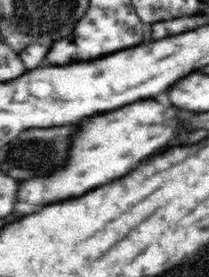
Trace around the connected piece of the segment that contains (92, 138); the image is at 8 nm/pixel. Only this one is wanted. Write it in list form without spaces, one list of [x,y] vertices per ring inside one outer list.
[[[154,99],[134,101],[116,111],[96,115],[80,125],[70,149],[68,165],[50,177],[24,181],[24,187],[20,187],[20,201],[34,205],[56,203],[56,199],[68,199],[68,195],[76,195],[76,191],[88,191],[88,187],[100,187],[100,183],[108,183],[108,179],[120,179],[120,175],[130,173],[144,159],[164,147],[176,135],[178,125],[178,107],[162,107],[162,103]]]

